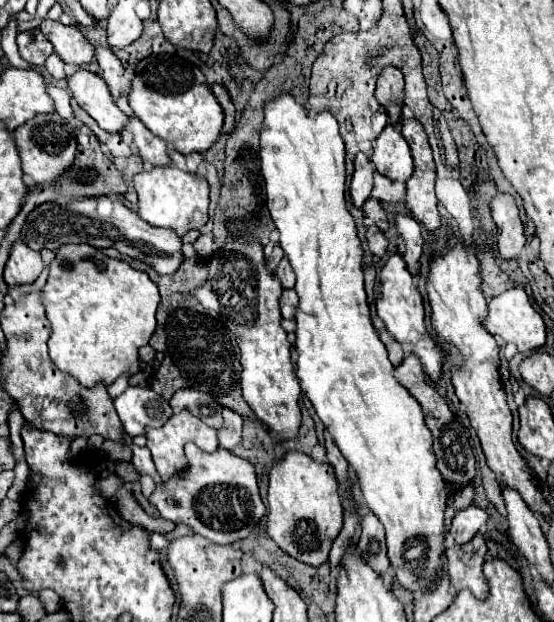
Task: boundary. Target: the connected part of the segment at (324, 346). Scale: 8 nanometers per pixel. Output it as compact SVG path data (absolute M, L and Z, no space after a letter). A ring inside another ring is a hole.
M290 93L276 95L264 107L264 123L260 129L260 161L266 183L266 205L276 229L280 231L280 247L296 273L294 289L300 297L294 317L298 351L296 375L302 391L312 401L316 415L354 471L362 501L386 529L388 559L394 567L398 583L414 593L420 593L442 571L444 511L448 491L440 471L436 469L432 433L424 425L420 403L398 381L394 381L394 367L388 361L386 347L370 321L362 275L362 245L356 235L356 223L348 213L344 199L344 141L338 131L338 121L328 111L310 115ZM412 537L426 539L426 557L422 557L420 563L404 557L404 545Z

